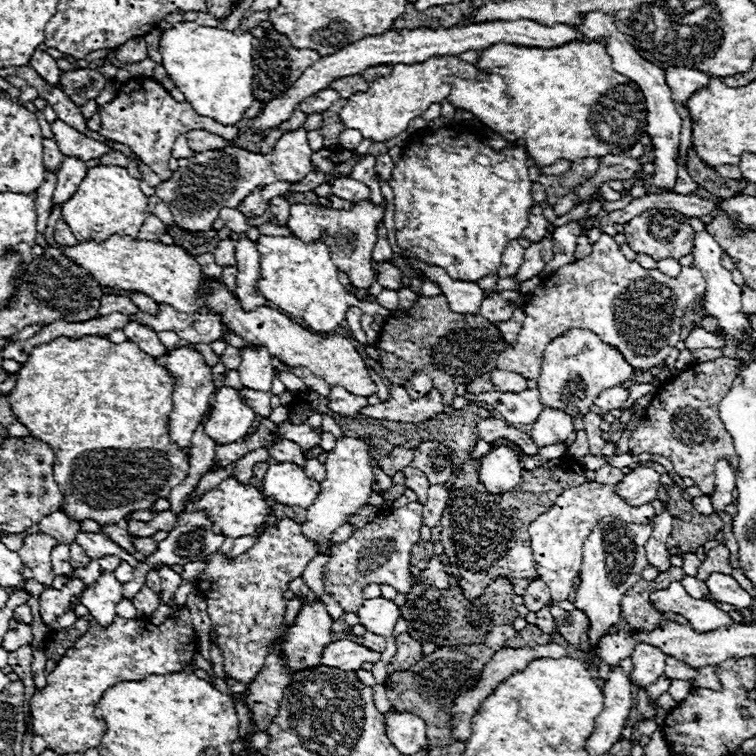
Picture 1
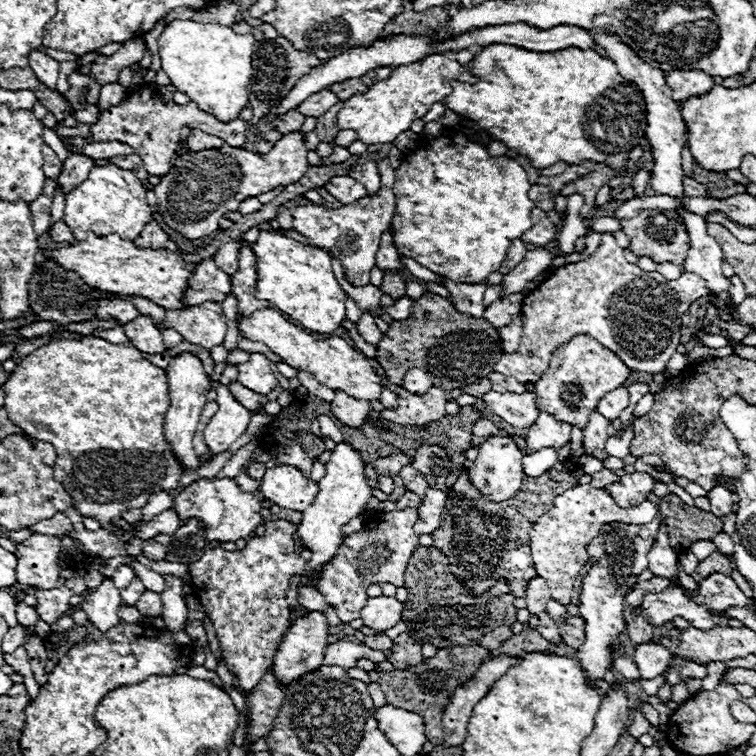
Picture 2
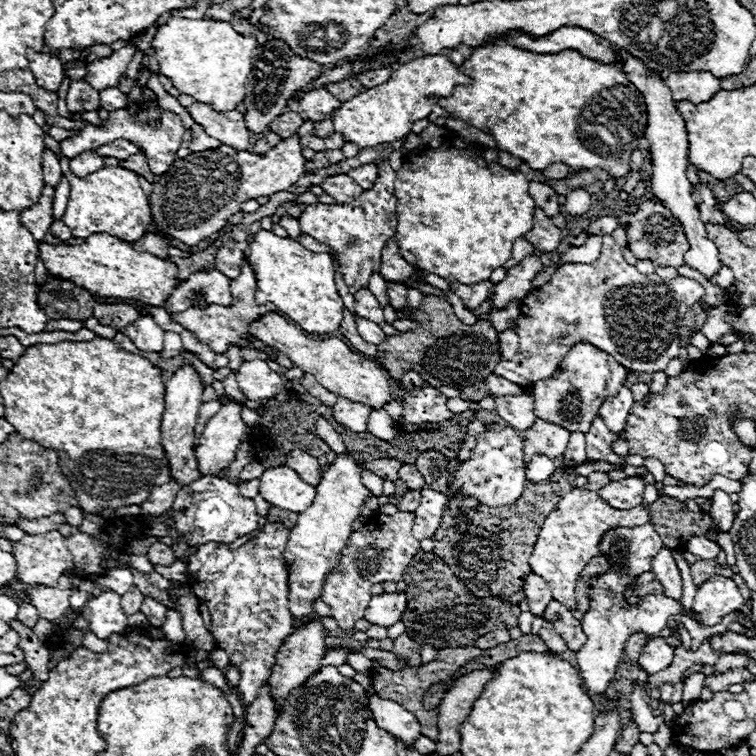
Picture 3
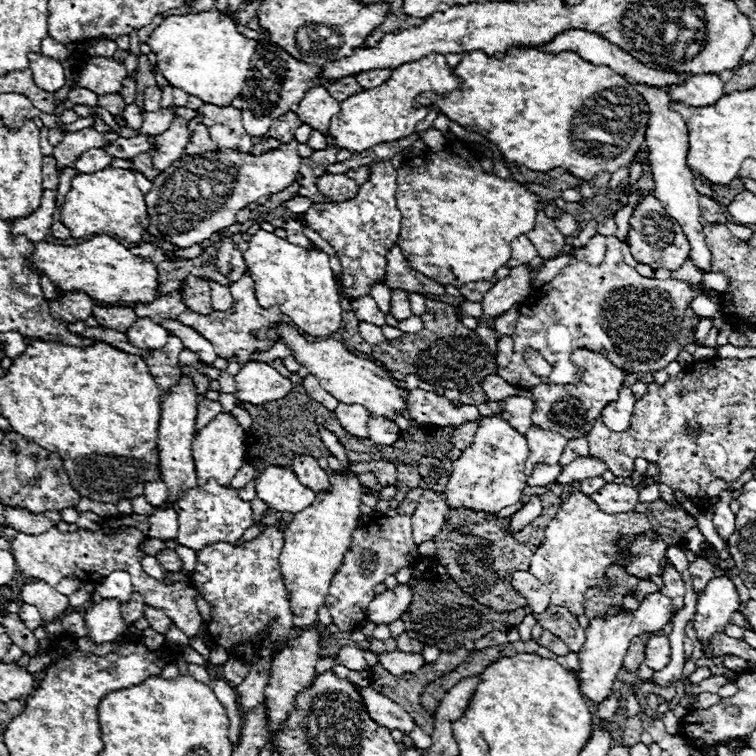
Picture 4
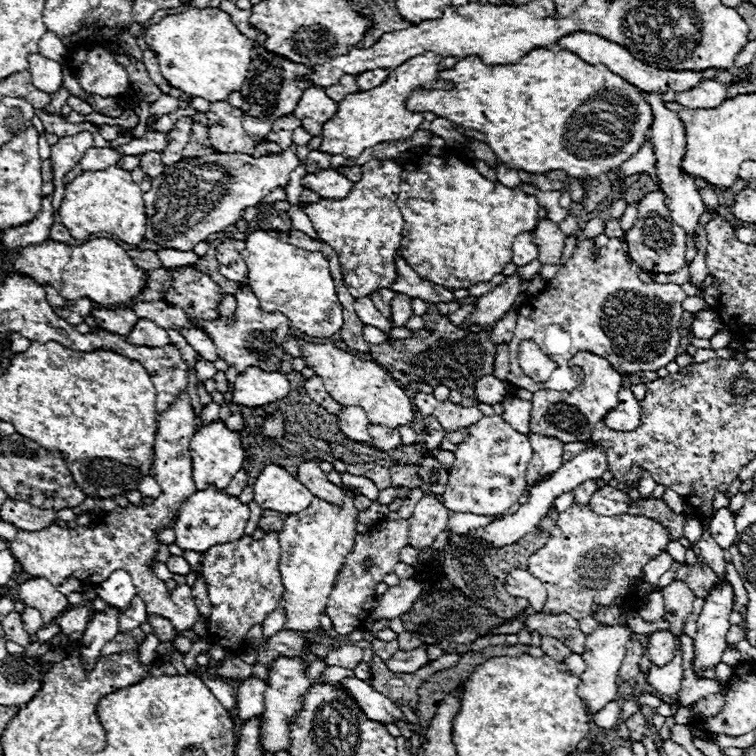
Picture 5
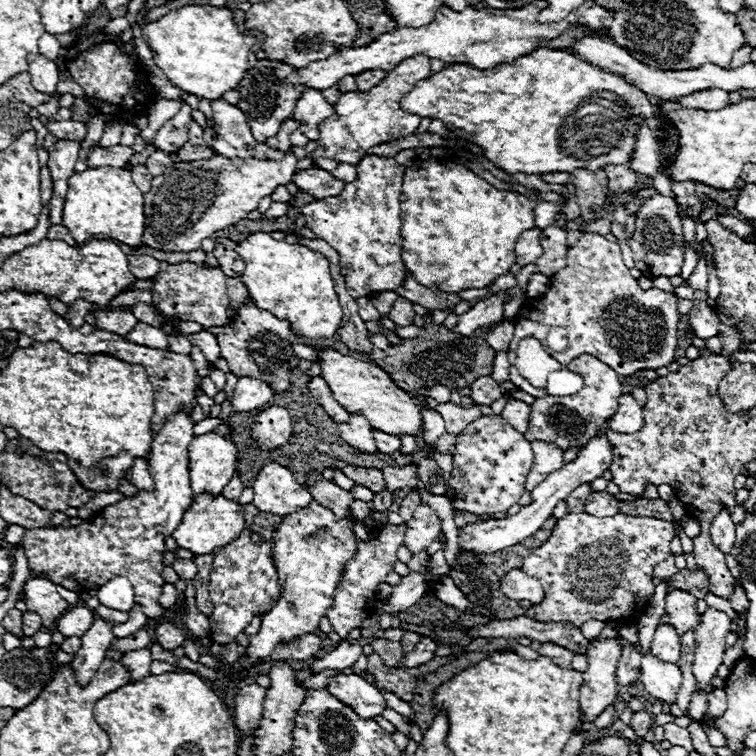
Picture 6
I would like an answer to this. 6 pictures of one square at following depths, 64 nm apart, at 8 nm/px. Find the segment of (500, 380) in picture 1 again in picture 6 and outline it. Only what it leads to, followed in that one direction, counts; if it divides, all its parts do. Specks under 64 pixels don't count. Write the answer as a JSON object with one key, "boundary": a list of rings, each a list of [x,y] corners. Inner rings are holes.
{"boundary":[[[482,376],[478,378],[474,384],[472,384],[472,400],[478,404],[478,406],[490,406],[492,402],[496,402],[498,398],[504,396],[504,390],[500,388],[500,384],[490,378],[490,376]]]}

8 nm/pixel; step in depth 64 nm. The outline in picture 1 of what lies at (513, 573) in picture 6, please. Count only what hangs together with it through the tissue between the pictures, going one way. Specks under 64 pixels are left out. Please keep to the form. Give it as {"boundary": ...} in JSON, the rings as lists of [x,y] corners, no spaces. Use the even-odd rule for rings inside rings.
{"boundary":[[[536,578],[530,582],[530,586],[526,588],[524,592],[524,606],[530,610],[530,612],[538,612],[540,608],[544,608],[548,602],[550,602],[550,590],[546,588],[546,584]]]}

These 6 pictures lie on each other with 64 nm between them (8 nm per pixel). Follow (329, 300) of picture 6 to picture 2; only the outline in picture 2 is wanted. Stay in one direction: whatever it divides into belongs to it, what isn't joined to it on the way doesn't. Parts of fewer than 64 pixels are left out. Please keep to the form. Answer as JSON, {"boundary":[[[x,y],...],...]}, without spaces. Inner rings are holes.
{"boundary":[[[262,230],[252,250],[256,254],[258,300],[272,302],[280,312],[298,320],[302,328],[318,334],[330,334],[342,324],[346,292],[334,278],[332,258],[326,248],[304,246],[292,238]]]}

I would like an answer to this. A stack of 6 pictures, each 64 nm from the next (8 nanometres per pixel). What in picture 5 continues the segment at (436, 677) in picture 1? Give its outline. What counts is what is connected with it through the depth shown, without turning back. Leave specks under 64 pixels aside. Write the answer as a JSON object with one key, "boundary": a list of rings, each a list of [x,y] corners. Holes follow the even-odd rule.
{"boundary":[[[458,652],[456,654],[444,654],[438,660],[432,660],[426,666],[422,666],[418,672],[412,672],[412,674],[394,674],[394,672],[388,672],[386,664],[382,662],[382,658],[374,656],[374,660],[370,662],[370,670],[372,670],[370,684],[378,692],[382,692],[390,700],[394,700],[396,704],[408,706],[410,710],[416,712],[420,684],[430,680],[430,676],[434,672],[446,670],[446,668],[458,664],[460,658],[462,658],[462,654],[458,654]]]}

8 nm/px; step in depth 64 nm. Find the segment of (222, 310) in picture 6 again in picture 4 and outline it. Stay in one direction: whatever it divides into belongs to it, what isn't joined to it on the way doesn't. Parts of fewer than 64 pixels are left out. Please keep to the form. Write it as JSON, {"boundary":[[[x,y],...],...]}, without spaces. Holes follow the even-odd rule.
{"boundary":[[[190,276],[190,278],[186,278],[186,282],[180,288],[186,292],[186,306],[192,312],[210,314],[212,302],[210,302],[210,286],[206,280]]]}

